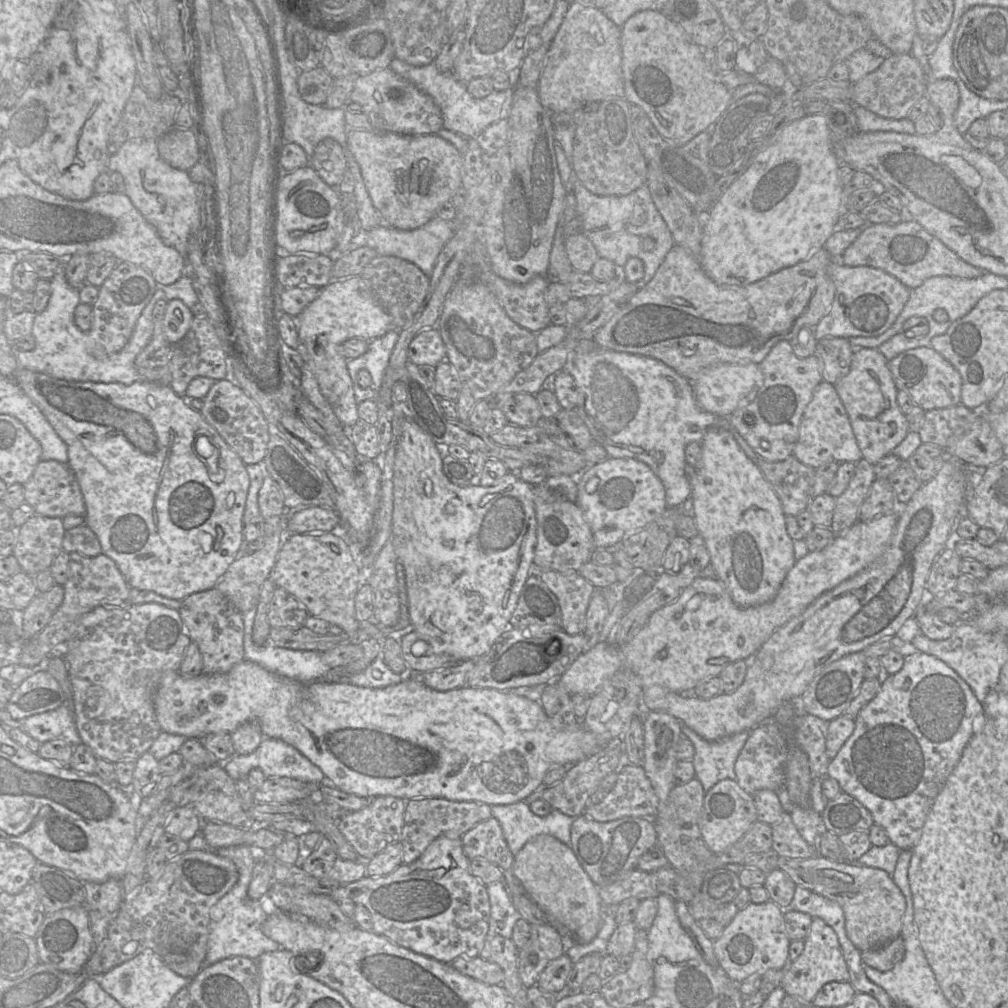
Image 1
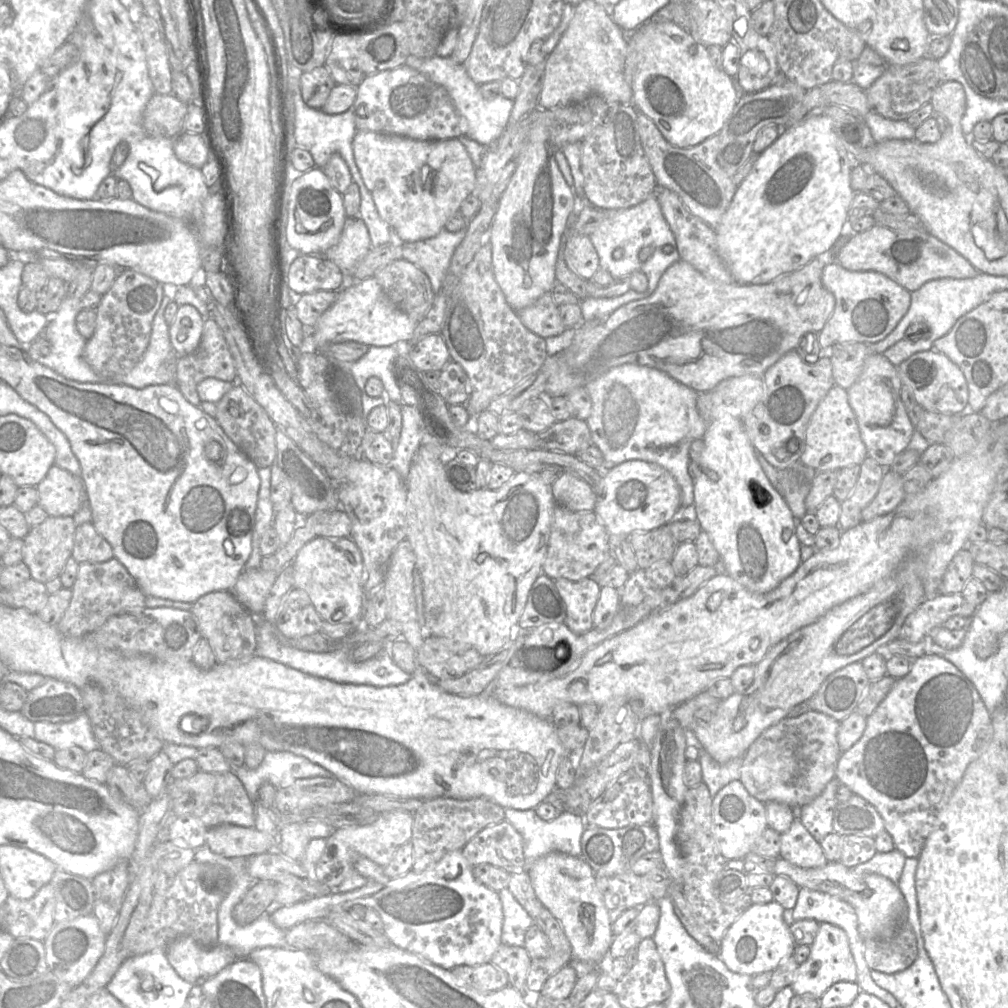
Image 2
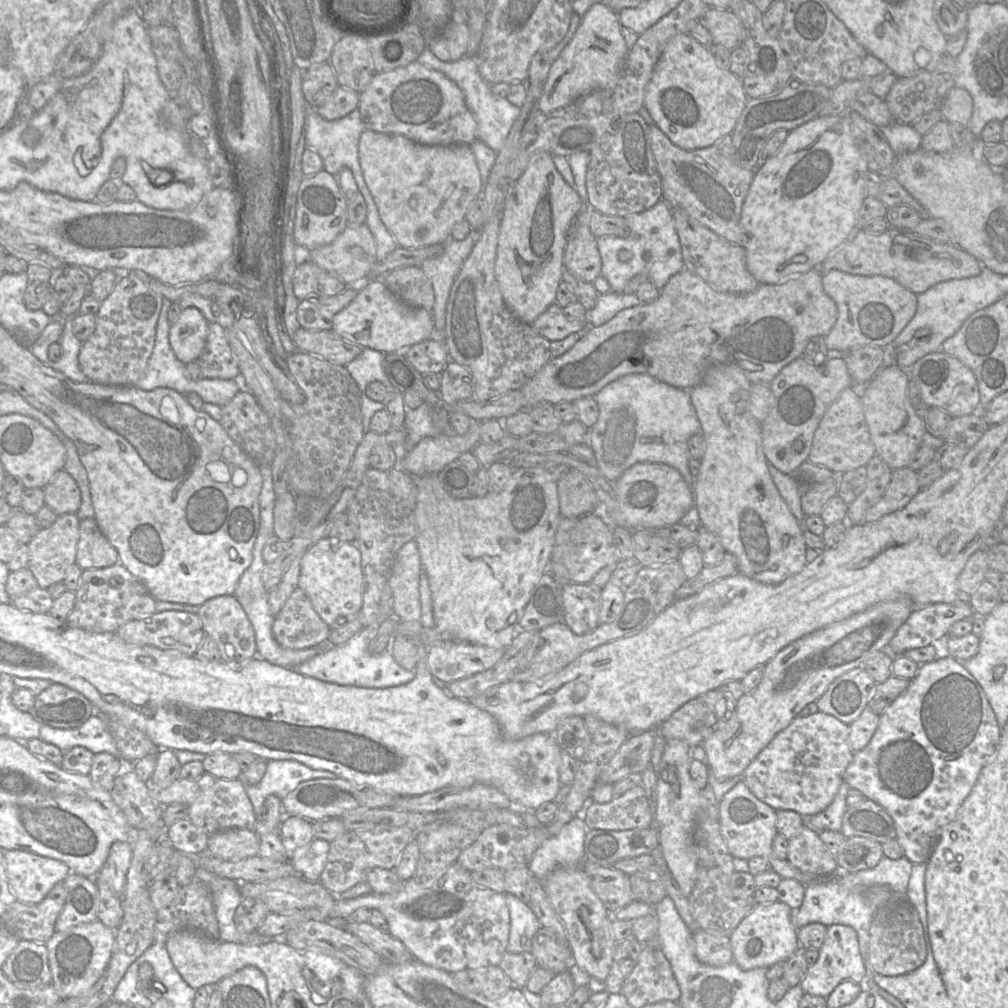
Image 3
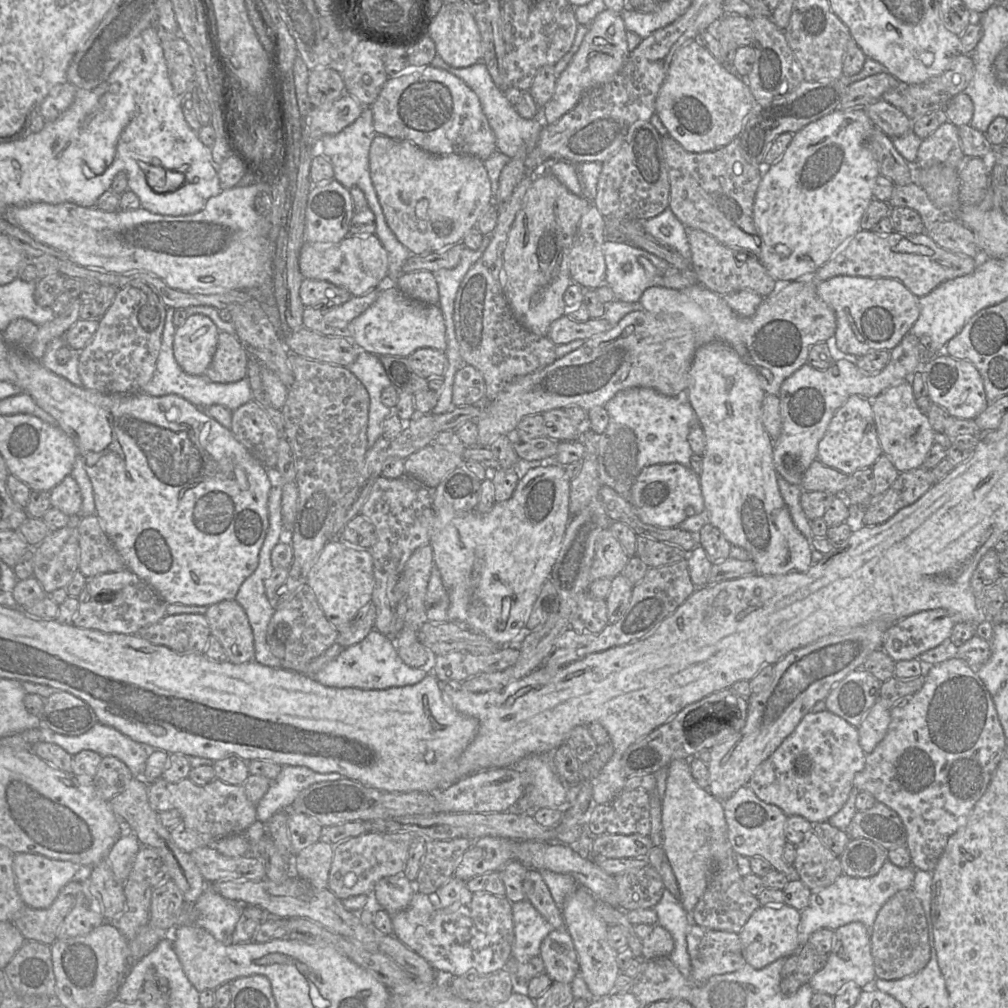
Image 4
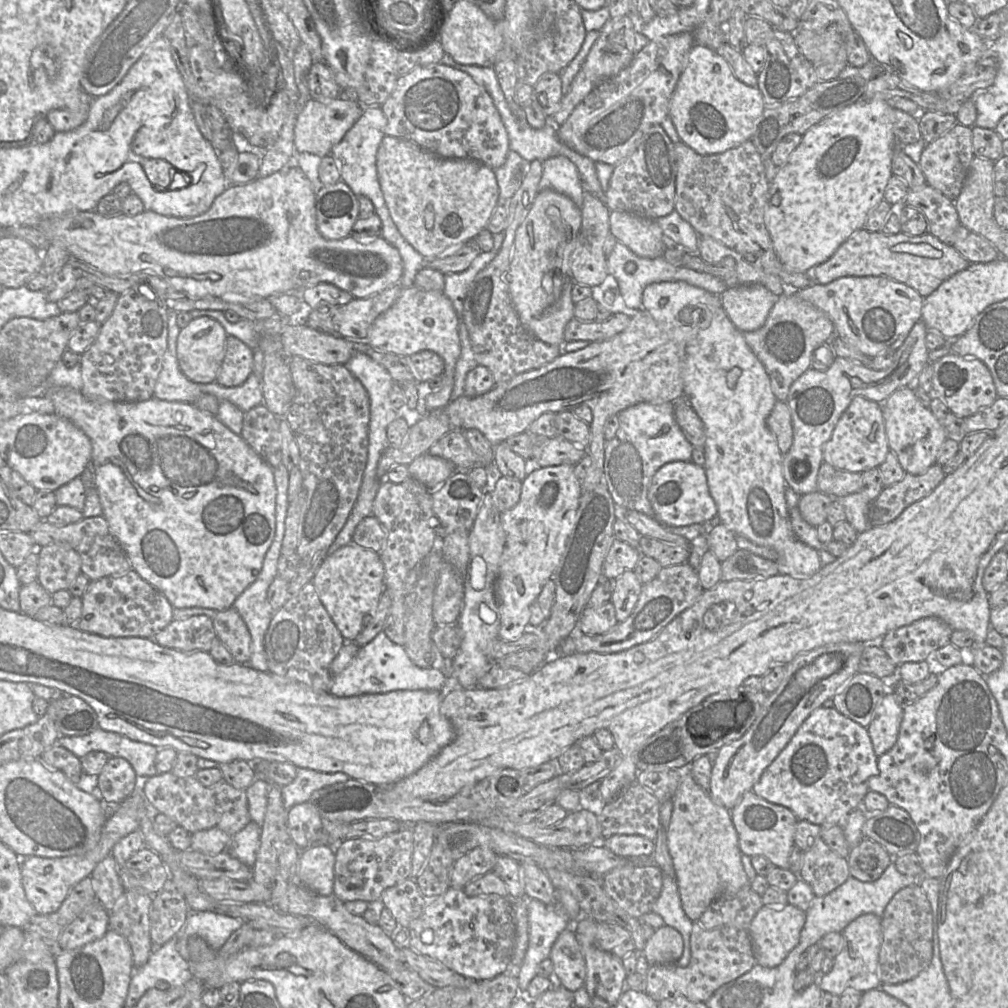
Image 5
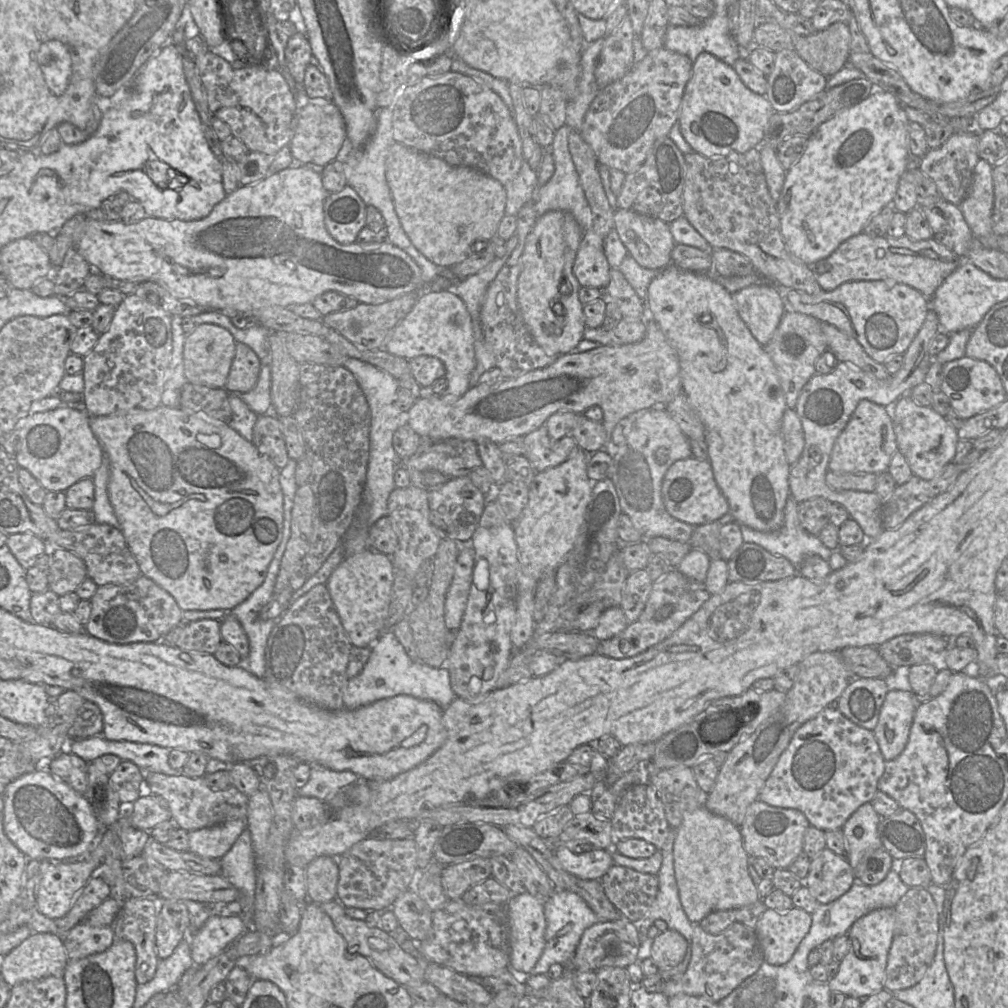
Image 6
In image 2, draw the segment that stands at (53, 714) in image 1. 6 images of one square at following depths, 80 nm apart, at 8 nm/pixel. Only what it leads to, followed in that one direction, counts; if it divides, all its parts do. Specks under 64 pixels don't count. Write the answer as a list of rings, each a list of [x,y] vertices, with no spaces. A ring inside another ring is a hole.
[[[86,713],[69,722],[34,722],[34,730],[34,739],[51,745],[55,750],[73,746],[79,746],[86,752],[100,749]]]

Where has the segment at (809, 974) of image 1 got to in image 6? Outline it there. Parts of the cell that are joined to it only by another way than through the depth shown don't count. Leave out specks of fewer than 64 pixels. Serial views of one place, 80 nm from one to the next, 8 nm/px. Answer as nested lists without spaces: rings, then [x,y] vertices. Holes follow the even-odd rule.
[[[894,908],[873,910],[852,925],[847,933],[850,939],[850,949],[841,960],[837,974],[830,978],[827,983],[831,991],[865,999],[884,988],[887,957],[892,944],[895,925]]]

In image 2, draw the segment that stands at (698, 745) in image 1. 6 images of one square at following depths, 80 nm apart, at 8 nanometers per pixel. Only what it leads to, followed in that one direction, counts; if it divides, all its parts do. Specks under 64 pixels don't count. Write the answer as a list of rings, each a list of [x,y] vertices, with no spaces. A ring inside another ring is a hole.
[[[703,748],[699,750],[698,761],[702,768],[702,781],[714,797],[723,787],[734,780],[740,780],[742,758],[719,763]]]

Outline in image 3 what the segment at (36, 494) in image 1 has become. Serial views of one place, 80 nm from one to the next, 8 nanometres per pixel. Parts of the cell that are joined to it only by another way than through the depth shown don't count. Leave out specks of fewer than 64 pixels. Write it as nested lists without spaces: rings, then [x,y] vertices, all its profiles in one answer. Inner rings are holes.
[[[59,470],[42,488],[45,505],[58,516],[76,513],[81,505],[81,492],[74,478],[65,470]]]

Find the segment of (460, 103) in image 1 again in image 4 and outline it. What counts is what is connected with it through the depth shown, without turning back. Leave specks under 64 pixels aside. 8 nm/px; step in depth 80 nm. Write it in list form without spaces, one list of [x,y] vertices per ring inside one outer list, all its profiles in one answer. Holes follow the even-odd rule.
[[[436,55],[430,65],[447,70],[467,84],[480,100],[483,112],[495,135],[497,150],[507,154],[511,159],[525,160],[528,153],[537,145],[540,132],[546,123],[543,120],[522,117],[495,84],[484,62],[466,67],[453,67]]]

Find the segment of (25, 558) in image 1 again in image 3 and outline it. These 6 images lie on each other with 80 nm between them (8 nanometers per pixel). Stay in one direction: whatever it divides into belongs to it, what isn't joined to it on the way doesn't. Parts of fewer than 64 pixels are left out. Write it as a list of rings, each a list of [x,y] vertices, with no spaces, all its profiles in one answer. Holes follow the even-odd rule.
[[[76,513],[60,515],[50,527],[41,528],[27,544],[29,548],[28,568],[42,589],[48,589],[55,583],[63,582],[70,567],[76,563],[79,522]]]

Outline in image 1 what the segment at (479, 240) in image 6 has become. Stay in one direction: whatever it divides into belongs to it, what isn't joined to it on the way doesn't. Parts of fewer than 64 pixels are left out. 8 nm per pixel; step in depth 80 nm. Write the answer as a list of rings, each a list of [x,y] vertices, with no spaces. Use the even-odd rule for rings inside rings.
[[[349,128],[348,149],[359,165],[373,206],[383,222],[399,230],[414,230],[435,217],[437,210],[449,202],[462,187],[462,154],[449,141],[436,134],[403,135],[391,132],[370,132]]]

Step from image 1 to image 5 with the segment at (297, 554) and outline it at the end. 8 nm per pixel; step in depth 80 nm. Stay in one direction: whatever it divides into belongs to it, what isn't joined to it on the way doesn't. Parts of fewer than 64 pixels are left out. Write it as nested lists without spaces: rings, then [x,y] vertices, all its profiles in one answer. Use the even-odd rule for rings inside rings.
[[[348,544],[328,555],[311,583],[324,608],[346,642],[353,642],[362,628],[363,618],[373,610],[386,591],[384,565],[378,552]]]

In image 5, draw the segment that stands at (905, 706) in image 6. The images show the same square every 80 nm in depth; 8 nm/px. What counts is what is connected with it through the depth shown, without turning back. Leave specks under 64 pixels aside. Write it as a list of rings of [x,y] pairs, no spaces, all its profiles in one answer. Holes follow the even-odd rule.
[[[888,690],[877,705],[869,726],[866,727],[877,756],[889,751],[896,743],[902,717],[903,704]]]

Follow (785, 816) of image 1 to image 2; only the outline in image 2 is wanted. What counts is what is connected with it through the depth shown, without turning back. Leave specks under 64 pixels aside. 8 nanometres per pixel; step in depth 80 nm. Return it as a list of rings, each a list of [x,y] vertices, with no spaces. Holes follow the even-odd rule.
[[[799,818],[781,835],[780,857],[802,868],[821,867],[828,863],[820,843]]]

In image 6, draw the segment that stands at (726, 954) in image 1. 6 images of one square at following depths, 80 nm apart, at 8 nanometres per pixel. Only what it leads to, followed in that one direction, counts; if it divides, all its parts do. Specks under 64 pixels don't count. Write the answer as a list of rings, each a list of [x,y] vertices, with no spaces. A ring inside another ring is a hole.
[[[766,907],[754,928],[764,961],[771,965],[787,963],[811,924],[812,915],[801,908],[777,911]]]

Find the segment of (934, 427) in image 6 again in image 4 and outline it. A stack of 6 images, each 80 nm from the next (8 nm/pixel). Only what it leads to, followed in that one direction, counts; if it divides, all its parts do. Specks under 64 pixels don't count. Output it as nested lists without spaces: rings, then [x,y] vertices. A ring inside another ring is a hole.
[[[910,380],[888,388],[871,402],[883,454],[899,472],[921,467],[938,433],[932,428],[928,415],[918,408]]]

